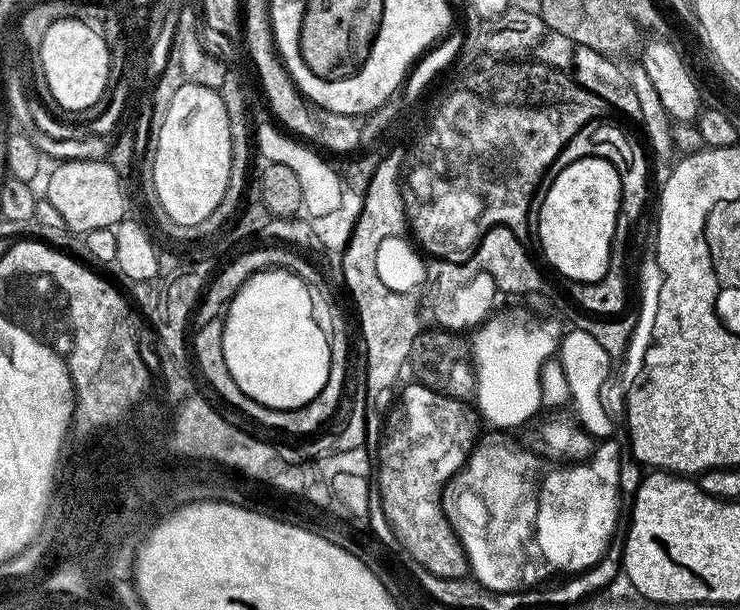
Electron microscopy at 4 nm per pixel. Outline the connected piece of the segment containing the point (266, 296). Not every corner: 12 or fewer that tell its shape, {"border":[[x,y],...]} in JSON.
{"border":[[281,268],[228,303],[222,354],[244,396],[301,408],[326,386],[329,333]]}

